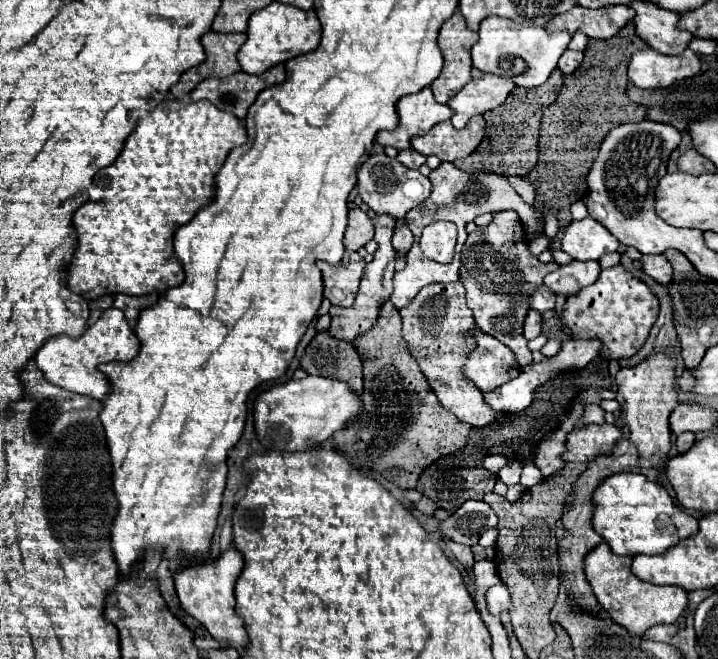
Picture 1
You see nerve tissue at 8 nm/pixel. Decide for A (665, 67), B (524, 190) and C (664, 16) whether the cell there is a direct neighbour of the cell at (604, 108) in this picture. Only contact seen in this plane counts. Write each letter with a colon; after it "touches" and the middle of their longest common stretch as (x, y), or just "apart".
A: touches (629, 61)
B: touches (532, 185)
C: touches (638, 36)

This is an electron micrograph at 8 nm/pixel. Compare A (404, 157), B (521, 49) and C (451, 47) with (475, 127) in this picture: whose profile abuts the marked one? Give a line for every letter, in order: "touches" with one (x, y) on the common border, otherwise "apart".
A: touches (418, 152)
B: apart
C: apart

